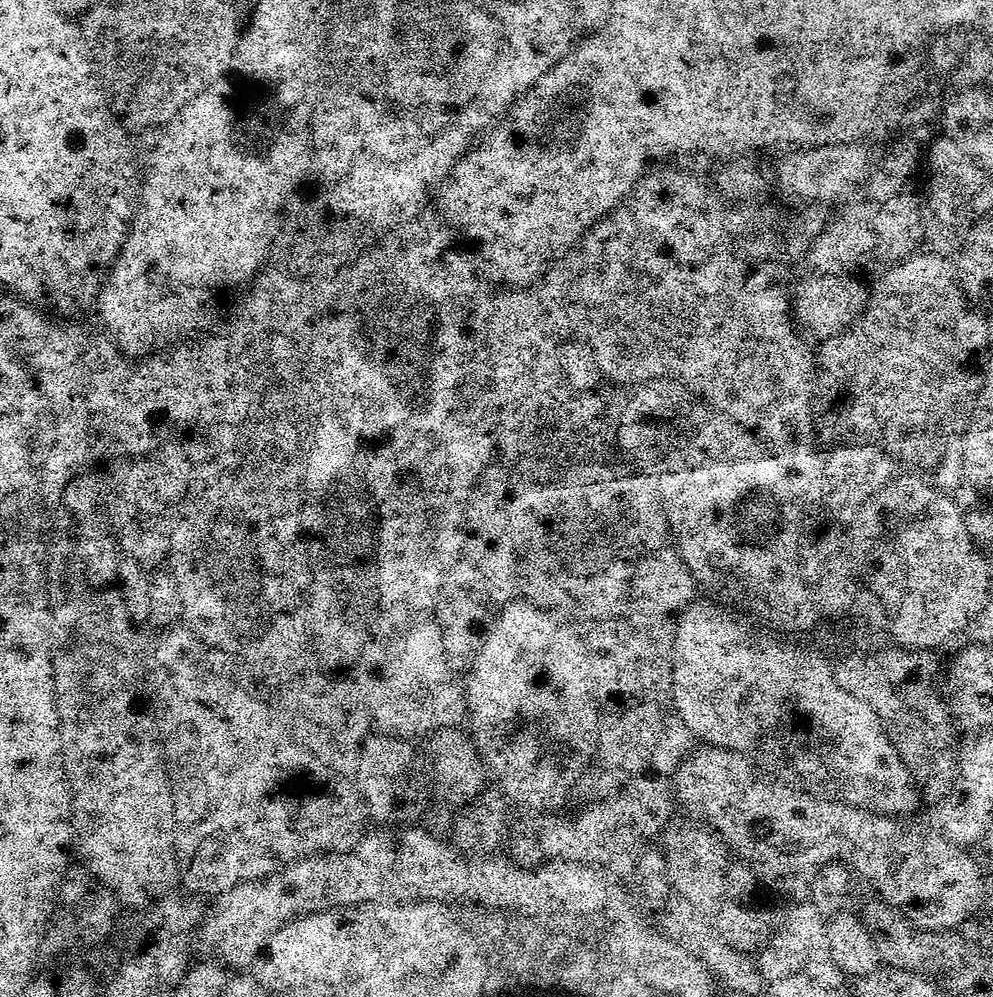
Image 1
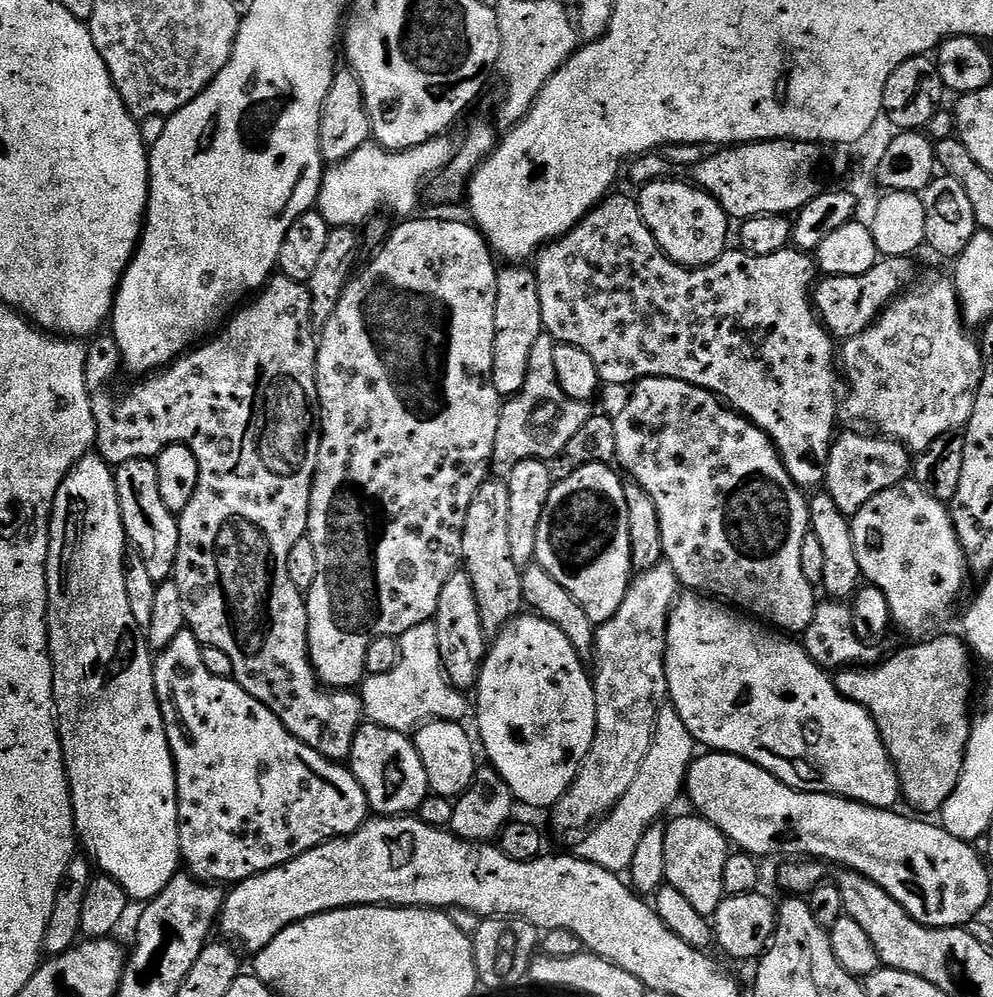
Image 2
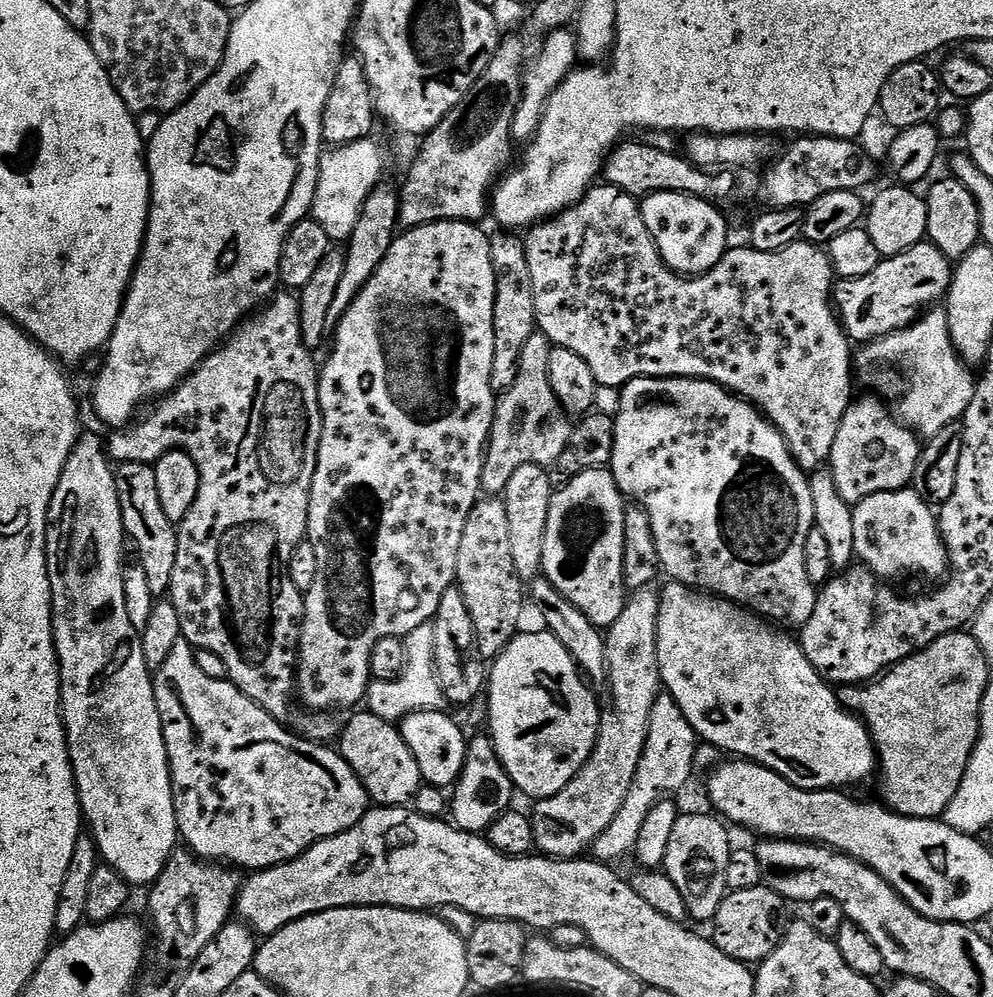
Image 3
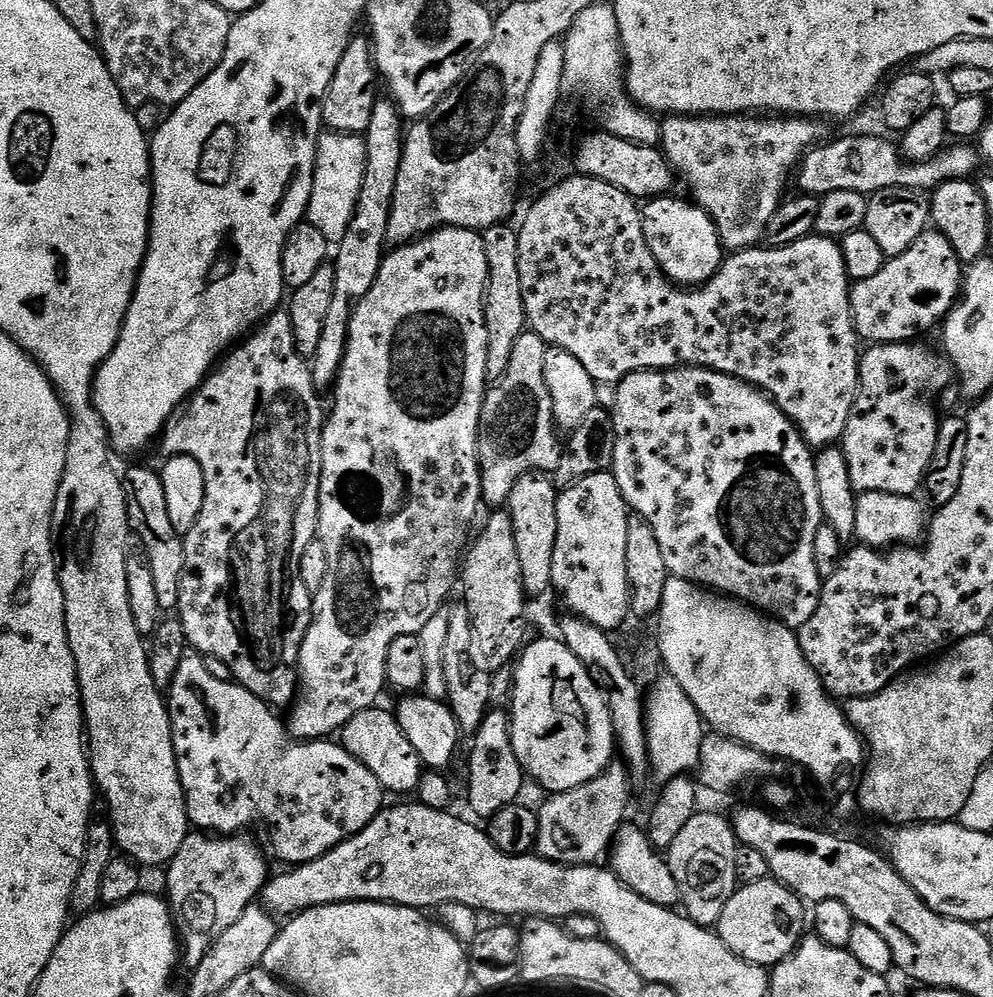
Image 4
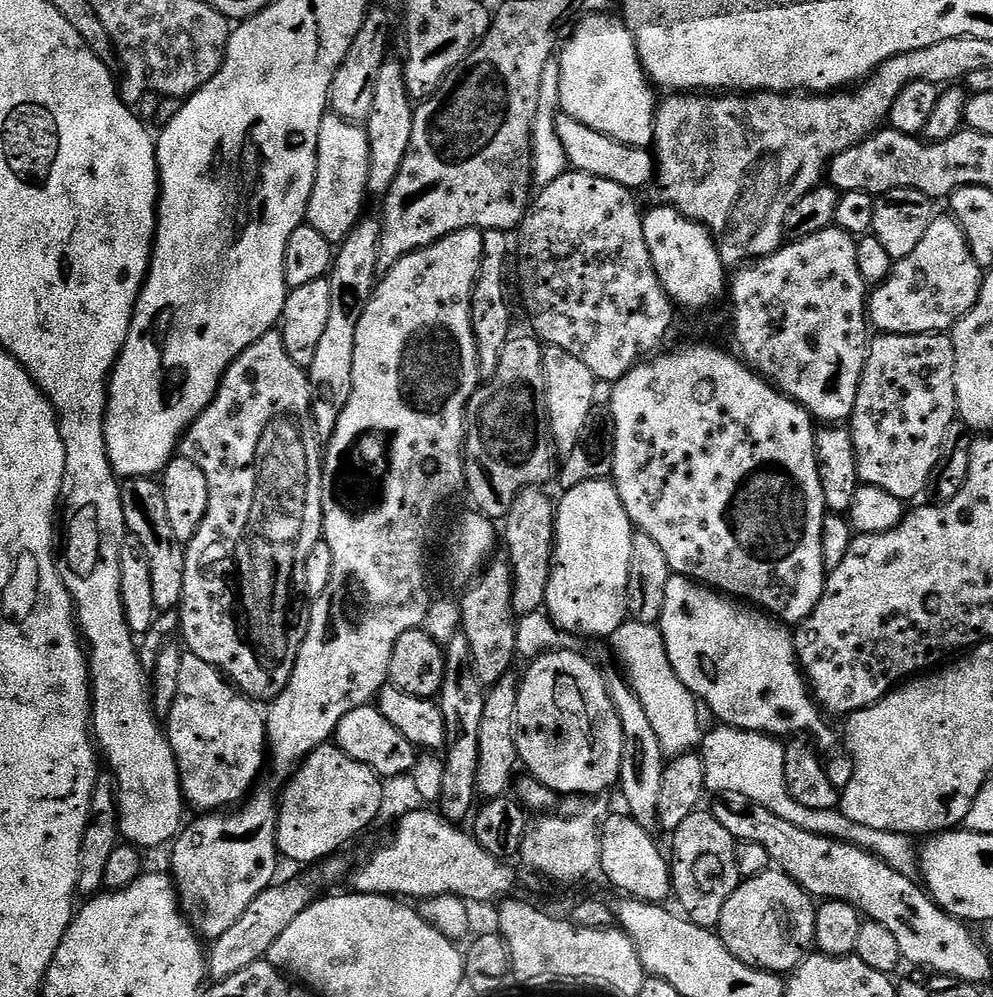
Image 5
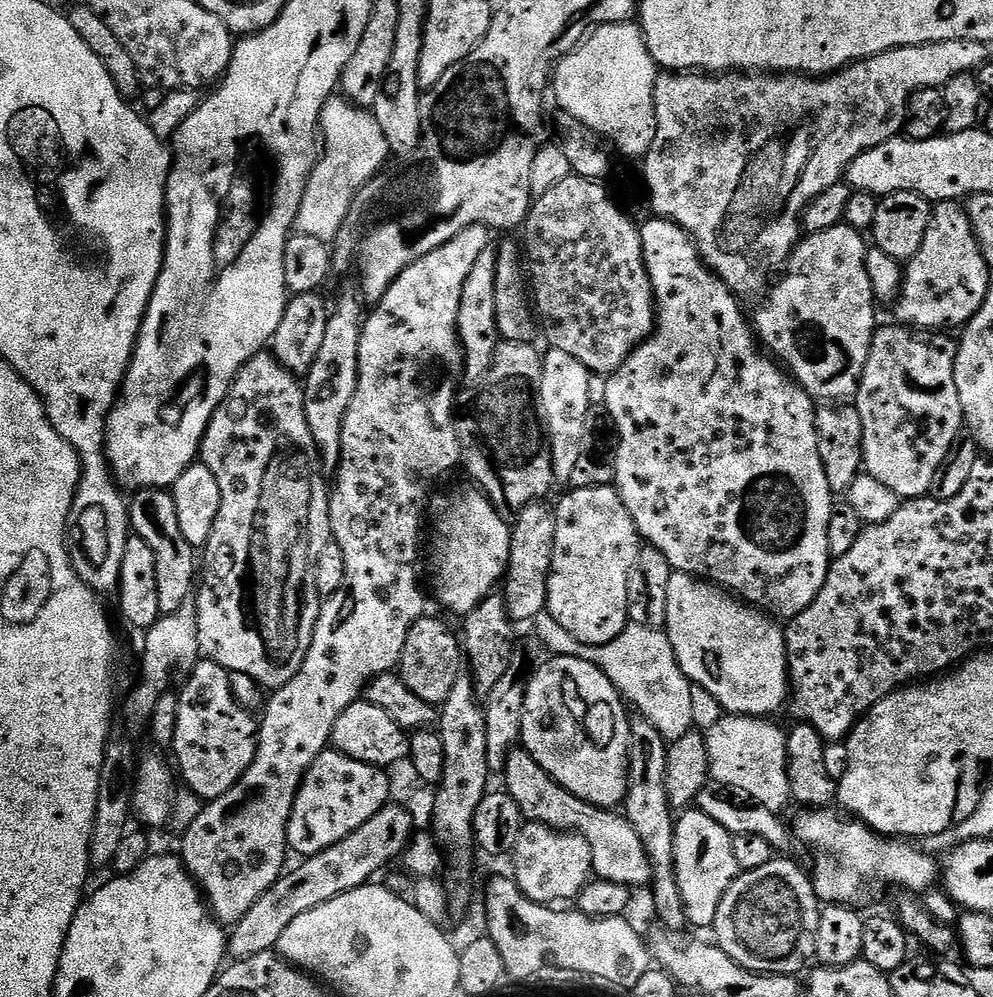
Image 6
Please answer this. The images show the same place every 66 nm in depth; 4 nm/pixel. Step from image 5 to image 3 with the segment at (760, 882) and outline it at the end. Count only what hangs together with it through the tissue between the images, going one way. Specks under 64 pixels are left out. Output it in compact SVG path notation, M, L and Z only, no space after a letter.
M767 886L729 892L724 897L722 906L718 906L718 914L710 921L710 939L713 944L730 958L739 960L749 966L759 965L779 946L786 931L784 920L786 902L774 889Z

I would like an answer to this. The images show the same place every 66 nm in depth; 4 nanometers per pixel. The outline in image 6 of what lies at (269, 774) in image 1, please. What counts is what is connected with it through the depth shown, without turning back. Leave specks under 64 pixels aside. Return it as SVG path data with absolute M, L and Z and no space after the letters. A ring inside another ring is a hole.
M197 659L187 673L188 681L178 695L178 726L170 745L176 751L175 767L184 775L187 791L201 801L217 800L242 774L256 757L258 720L249 709L237 702L229 687L230 673L212 660ZM325 750L310 766L305 774L304 781L300 783L300 789L294 802L294 810L290 814L288 823L288 846L293 853L300 858L307 858L326 850L335 843L342 841L348 835L365 826L374 814L378 814L389 803L388 774L385 769L378 768L374 764L358 762L349 756L343 756L335 750Z

